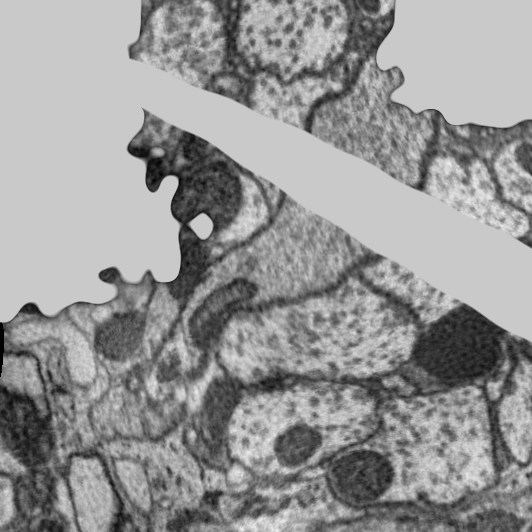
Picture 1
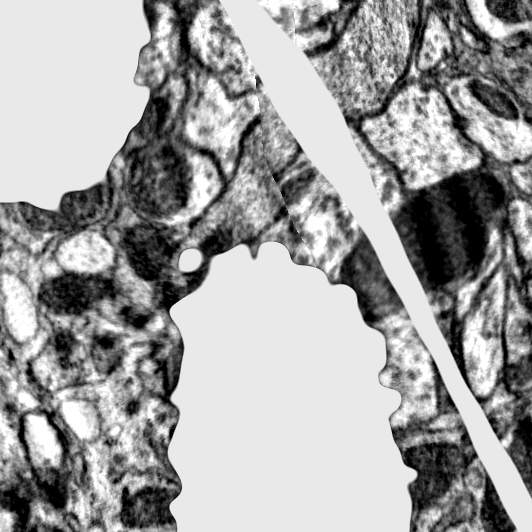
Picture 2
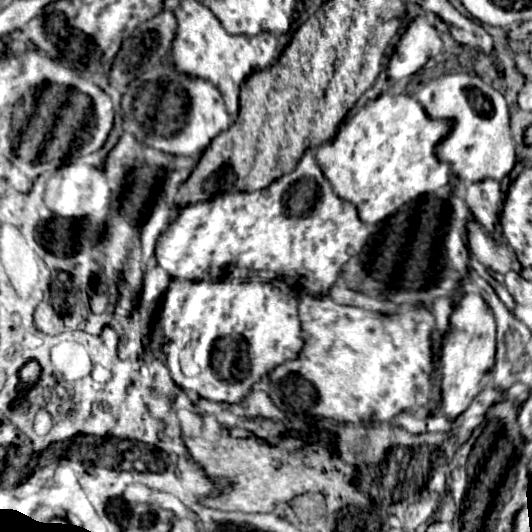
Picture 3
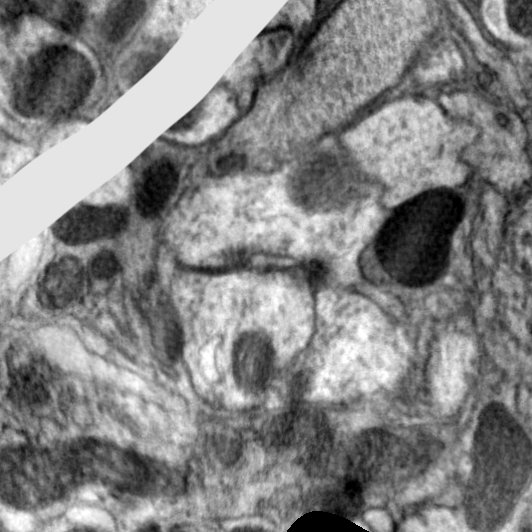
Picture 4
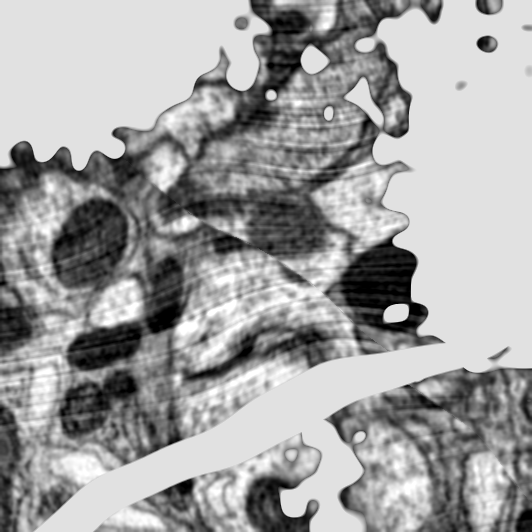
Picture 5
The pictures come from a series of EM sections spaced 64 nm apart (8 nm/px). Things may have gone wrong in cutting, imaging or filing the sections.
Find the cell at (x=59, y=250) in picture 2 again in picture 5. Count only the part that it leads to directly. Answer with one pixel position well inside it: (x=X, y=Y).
(x=120, y=304)

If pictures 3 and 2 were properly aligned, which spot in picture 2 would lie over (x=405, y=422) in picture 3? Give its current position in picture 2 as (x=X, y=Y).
(x=416, y=428)

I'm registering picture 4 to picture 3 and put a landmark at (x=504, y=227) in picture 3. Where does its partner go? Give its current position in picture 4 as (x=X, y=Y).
(x=508, y=226)

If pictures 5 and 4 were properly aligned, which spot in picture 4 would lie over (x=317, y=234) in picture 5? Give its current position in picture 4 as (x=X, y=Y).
(x=353, y=183)

